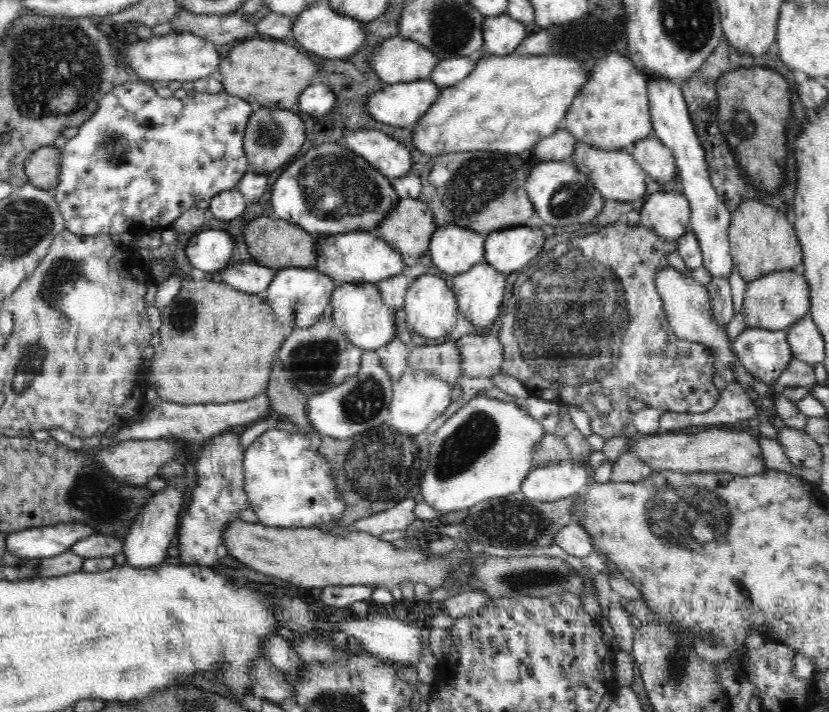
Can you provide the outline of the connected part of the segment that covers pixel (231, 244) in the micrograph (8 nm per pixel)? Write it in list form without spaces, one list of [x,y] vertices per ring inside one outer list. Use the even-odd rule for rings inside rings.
[[[206,229],[192,237],[185,254],[194,268],[204,272],[214,272],[225,268],[234,256],[236,242],[224,229]]]

